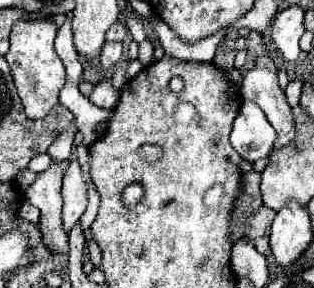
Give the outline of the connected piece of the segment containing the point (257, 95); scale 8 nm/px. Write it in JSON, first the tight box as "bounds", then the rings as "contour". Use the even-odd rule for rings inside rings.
{"bounds":[241,65,295,151],"contour":[[[255,65],[243,77],[241,93],[243,93],[245,99],[251,99],[251,101],[255,101],[261,107],[261,111],[267,117],[267,121],[277,131],[277,139],[275,139],[273,151],[289,145],[289,141],[295,135],[295,125],[293,125],[291,107],[289,107],[283,91],[279,89],[277,73],[273,69]]]}

